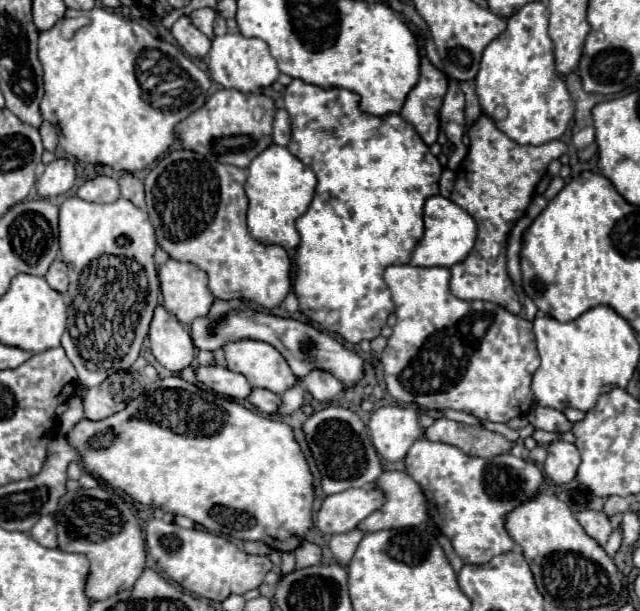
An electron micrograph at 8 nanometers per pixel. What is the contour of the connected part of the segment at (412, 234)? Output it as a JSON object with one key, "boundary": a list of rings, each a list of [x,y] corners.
{"boundary":[[[293,80],[285,88],[285,108],[287,108],[289,120],[291,120],[291,140],[289,140],[287,148],[303,164],[307,164],[317,176],[317,188],[315,188],[313,202],[309,204],[309,210],[303,216],[299,216],[299,220],[297,220],[297,232],[301,234],[301,242],[297,246],[297,252],[295,252],[297,276],[293,280],[293,292],[299,300],[299,310],[305,316],[309,316],[309,320],[319,324],[323,330],[329,330],[329,332],[341,336],[343,340],[347,340],[351,344],[359,344],[361,340],[373,340],[381,334],[381,328],[385,326],[387,316],[395,310],[393,300],[391,300],[391,292],[383,282],[383,270],[391,264],[407,264],[411,260],[411,252],[415,250],[415,244],[423,236],[423,204],[429,196],[439,194],[437,182],[439,182],[443,168],[441,168],[439,160],[435,156],[431,156],[429,146],[423,144],[421,136],[415,132],[415,128],[411,128],[411,124],[407,124],[397,114],[393,114],[393,116],[371,116],[371,114],[361,112],[357,108],[357,96],[349,94],[349,90],[335,90],[335,88],[323,90],[323,88],[317,88],[313,84],[305,84],[301,80]]]}

